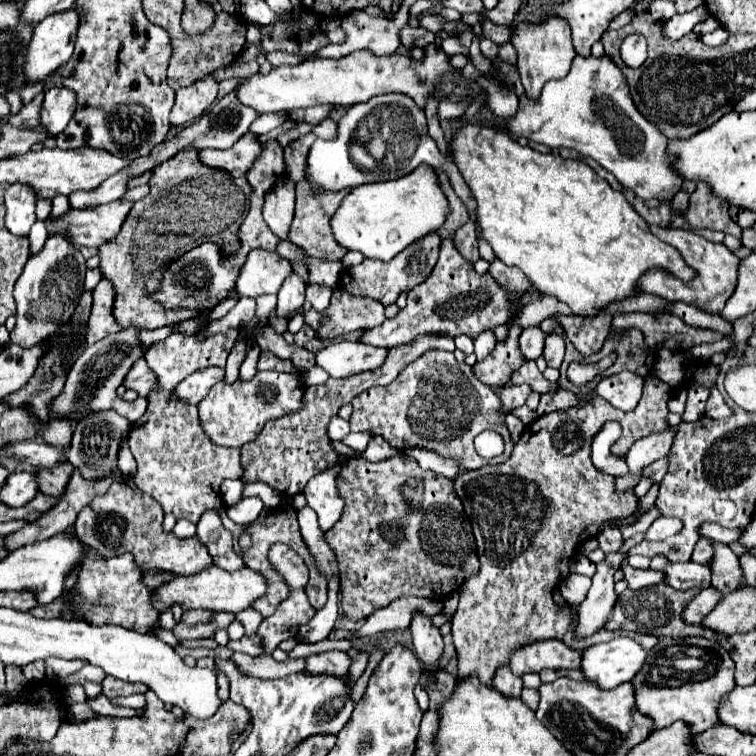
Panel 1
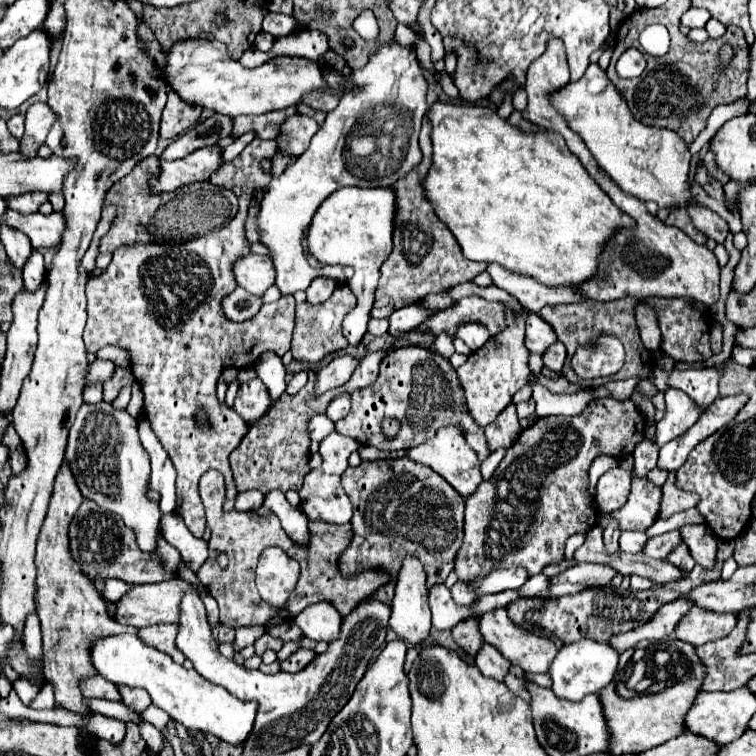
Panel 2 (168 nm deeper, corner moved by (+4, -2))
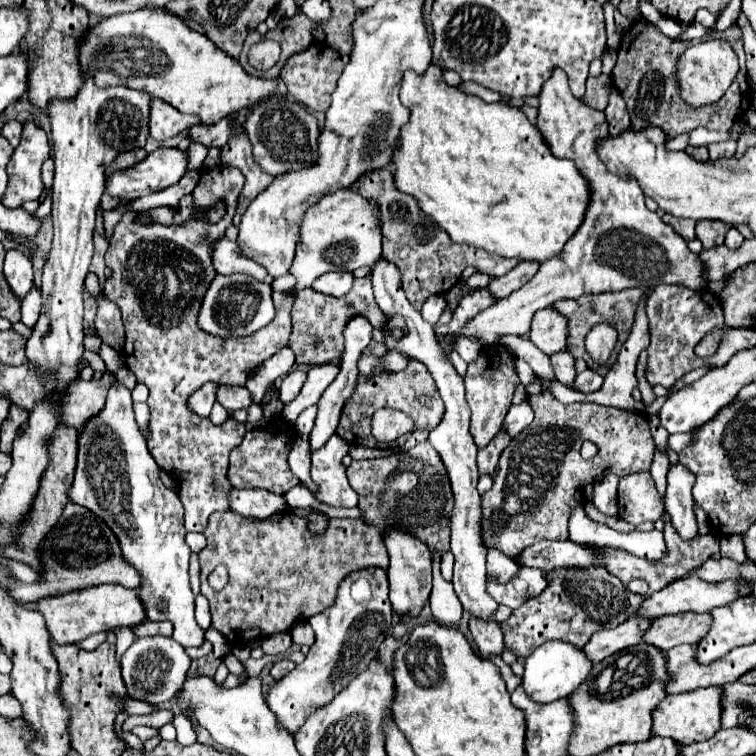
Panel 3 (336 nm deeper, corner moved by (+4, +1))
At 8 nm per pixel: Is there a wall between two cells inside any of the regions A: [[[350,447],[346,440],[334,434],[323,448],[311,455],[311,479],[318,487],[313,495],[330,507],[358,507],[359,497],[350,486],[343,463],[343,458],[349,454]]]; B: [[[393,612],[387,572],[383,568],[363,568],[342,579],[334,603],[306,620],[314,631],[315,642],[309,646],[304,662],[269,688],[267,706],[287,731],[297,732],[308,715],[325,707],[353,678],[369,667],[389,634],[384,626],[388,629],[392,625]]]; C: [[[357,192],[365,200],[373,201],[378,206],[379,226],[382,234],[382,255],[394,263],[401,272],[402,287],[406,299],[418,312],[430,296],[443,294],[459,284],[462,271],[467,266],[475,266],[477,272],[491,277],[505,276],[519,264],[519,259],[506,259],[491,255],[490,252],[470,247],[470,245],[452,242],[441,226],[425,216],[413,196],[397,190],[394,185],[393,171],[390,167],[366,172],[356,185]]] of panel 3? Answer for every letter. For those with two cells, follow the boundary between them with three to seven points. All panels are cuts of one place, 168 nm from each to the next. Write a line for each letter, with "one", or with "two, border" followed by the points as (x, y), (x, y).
A: one
B: one
C: one

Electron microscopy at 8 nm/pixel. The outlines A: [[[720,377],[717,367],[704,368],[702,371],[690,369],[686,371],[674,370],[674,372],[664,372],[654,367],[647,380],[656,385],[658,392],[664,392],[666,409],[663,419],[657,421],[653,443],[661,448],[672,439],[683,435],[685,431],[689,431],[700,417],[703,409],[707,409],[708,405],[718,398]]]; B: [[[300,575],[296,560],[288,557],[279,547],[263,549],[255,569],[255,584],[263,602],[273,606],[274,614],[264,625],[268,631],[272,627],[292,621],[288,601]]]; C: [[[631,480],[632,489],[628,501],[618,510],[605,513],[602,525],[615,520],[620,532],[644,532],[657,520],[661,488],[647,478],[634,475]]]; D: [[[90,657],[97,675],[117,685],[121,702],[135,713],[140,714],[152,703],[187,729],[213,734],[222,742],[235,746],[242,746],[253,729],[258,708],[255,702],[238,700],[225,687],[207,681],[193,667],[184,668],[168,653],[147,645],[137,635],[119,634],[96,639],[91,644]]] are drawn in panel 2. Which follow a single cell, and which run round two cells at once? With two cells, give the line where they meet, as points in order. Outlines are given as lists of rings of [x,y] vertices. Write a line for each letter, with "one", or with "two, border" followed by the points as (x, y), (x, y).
A: two, border (663, 391), (669, 385), (675, 386), (702, 410)
B: one
C: one
D: two, border (118, 686), (125, 684), (130, 687), (141, 687), (149, 694), (152, 702)

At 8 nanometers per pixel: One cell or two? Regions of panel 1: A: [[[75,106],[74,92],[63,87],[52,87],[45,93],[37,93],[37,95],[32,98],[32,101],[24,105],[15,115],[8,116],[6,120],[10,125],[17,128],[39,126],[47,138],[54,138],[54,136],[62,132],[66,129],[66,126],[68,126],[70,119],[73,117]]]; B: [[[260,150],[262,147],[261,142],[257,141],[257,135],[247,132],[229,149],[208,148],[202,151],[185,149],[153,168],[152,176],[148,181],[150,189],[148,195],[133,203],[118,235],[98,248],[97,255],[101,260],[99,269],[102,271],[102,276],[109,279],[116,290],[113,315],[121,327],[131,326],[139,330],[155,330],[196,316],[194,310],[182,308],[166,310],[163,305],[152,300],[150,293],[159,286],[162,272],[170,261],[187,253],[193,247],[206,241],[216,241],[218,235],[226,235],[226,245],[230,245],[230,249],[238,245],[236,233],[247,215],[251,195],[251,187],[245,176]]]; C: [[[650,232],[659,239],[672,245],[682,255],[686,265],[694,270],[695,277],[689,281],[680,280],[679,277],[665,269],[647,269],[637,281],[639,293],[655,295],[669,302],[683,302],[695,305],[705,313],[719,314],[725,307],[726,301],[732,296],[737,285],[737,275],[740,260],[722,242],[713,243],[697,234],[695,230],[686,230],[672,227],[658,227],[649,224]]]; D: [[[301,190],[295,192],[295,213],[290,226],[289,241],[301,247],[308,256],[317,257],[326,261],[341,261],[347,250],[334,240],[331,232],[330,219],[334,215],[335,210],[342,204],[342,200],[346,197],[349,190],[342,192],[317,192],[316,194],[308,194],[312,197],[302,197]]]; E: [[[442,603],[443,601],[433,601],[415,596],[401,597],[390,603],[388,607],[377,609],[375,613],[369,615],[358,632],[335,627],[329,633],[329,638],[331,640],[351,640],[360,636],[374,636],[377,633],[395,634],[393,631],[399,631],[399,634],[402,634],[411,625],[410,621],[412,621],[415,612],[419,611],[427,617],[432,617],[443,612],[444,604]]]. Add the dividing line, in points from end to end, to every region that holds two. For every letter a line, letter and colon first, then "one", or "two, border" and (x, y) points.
A: two, border (44, 93), (38, 110), (39, 125)
B: two, border (199, 151), (197, 158), (200, 163), (214, 168), (221, 168), (234, 177), (244, 178)
C: one
D: one
E: one

